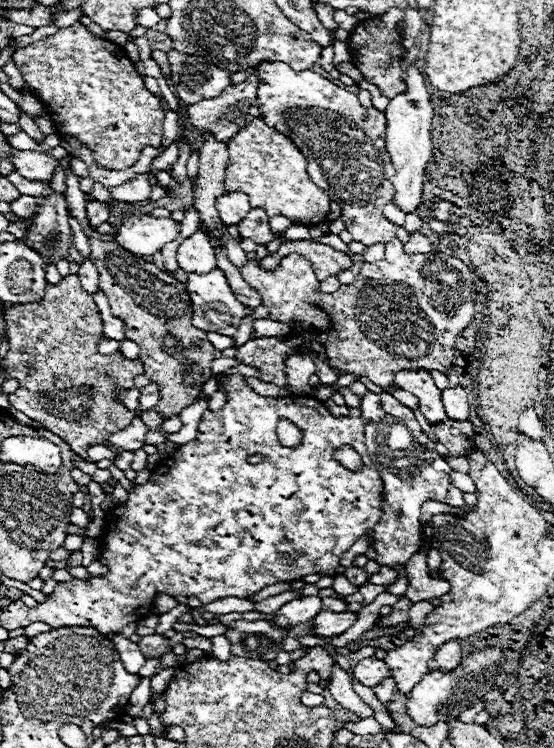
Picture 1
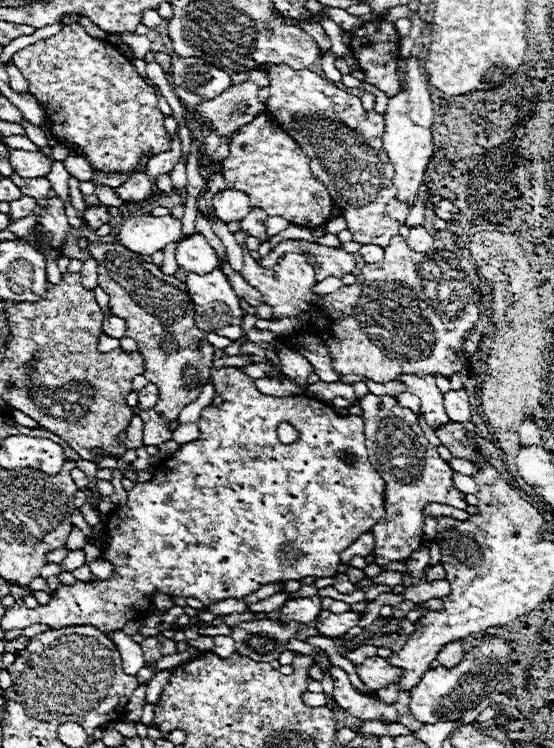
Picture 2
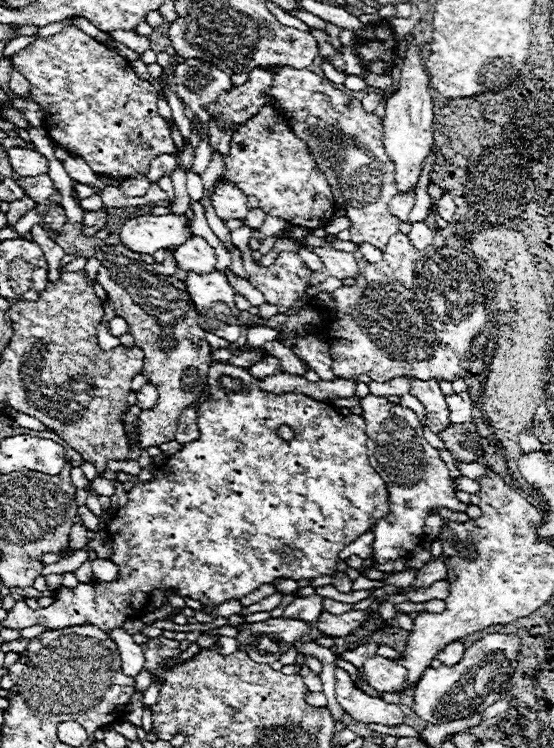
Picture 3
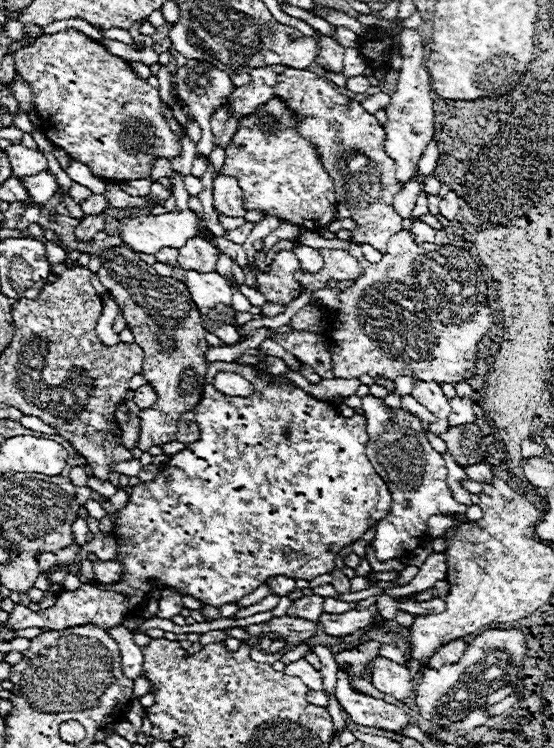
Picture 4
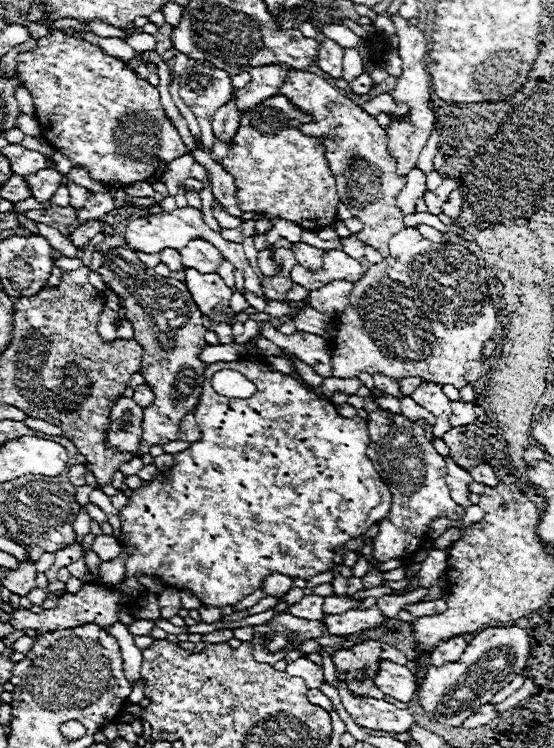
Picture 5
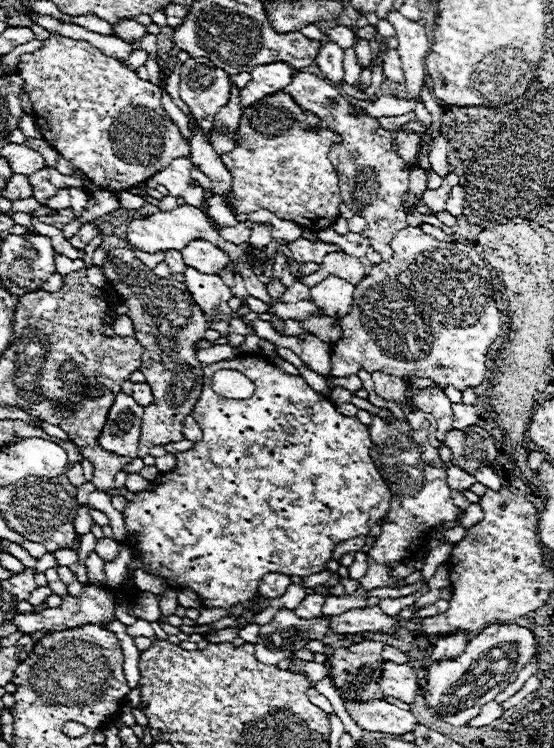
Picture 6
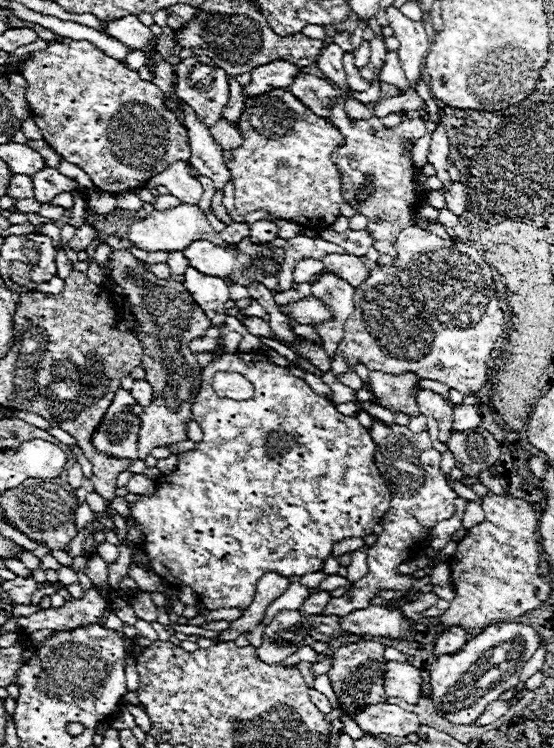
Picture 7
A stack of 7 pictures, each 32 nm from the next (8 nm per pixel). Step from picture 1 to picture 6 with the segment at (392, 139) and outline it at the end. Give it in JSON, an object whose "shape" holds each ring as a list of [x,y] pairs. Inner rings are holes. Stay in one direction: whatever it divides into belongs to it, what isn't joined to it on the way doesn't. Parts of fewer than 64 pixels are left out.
{"shape":[[[398,10],[388,12],[388,20],[392,22],[392,26],[396,30],[396,38],[400,42],[398,54],[400,54],[402,70],[404,70],[404,84],[396,86],[394,96],[414,100],[416,102],[416,106],[414,106],[416,118],[414,120],[420,122],[428,130],[432,126],[432,114],[426,110],[420,92],[426,84],[424,58],[430,50],[430,42],[426,38],[424,28],[418,22],[404,18]],[[392,128],[390,132],[392,132],[392,138],[396,140],[396,154],[412,168],[416,164],[416,156],[418,156],[422,136],[414,134],[414,132],[400,130],[400,128]]]}

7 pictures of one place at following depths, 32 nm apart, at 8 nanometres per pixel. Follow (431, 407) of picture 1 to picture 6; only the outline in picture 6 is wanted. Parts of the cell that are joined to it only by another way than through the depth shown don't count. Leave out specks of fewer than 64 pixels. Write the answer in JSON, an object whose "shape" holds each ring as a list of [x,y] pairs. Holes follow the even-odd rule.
{"shape":[[[428,386],[428,388],[420,388],[412,394],[412,400],[418,408],[422,408],[424,412],[434,414],[438,428],[436,428],[436,438],[444,440],[446,432],[450,432],[452,424],[452,408],[450,408],[450,400],[446,398],[446,394],[440,388]]]}

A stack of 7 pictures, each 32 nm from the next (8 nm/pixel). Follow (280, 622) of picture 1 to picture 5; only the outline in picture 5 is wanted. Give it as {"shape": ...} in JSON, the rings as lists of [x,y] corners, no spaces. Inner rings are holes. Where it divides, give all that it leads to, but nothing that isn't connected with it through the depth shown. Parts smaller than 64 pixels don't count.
{"shape":[[[304,596],[298,604],[290,606],[288,612],[292,616],[298,616],[298,618],[306,618],[306,620],[320,620],[324,616],[322,612],[322,604],[324,604],[324,598],[322,596]]]}

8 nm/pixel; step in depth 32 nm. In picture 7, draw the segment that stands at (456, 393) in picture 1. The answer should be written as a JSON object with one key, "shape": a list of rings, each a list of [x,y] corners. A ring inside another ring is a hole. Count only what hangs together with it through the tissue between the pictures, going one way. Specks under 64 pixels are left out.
{"shape":[[[458,404],[454,406],[454,430],[456,432],[466,432],[474,426],[480,424],[480,414],[476,410],[476,406],[464,406],[464,404]]]}

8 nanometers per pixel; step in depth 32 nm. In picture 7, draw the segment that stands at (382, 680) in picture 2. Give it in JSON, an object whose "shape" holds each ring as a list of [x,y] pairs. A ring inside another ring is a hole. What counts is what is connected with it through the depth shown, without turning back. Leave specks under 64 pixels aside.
{"shape":[[[388,662],[388,670],[384,676],[384,692],[386,696],[400,698],[408,704],[416,704],[418,696],[422,696],[422,676],[420,670],[398,662]]]}

